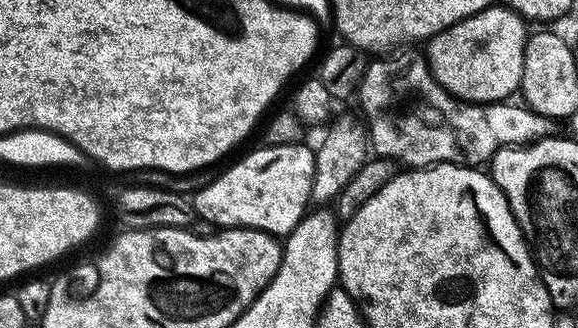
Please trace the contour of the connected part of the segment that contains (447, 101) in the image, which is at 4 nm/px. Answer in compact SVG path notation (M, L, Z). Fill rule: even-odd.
M405 51L390 59L377 59L374 63L372 60L366 66L365 76L355 99L356 102L361 102L360 118L363 120L372 154L397 165L405 163L401 165L409 169L432 167L435 163L459 163L466 167L480 168L492 160L500 147L520 147L536 143L550 134L550 120L537 115L520 102L467 103L457 99L436 80L428 58L417 51Z

